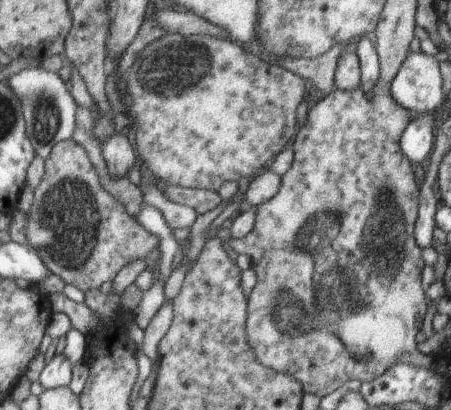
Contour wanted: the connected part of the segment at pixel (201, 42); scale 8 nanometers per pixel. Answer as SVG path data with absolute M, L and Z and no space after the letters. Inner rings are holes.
M169 33L166 36L142 50L126 78L130 92L129 98L131 98L129 118L134 122L133 128L135 128L135 132L131 134L139 154L141 170L154 179L162 178L173 186L217 191L225 182L245 180L245 176L255 176L263 169L269 169L273 160L277 160L277 156L281 156L281 152L290 148L296 139L298 131L297 108L301 108L301 104L305 104L304 78L278 65L262 61L258 54L247 56L239 46L235 46L235 42L215 40L215 37L211 38L207 35L184 36L179 33Z

